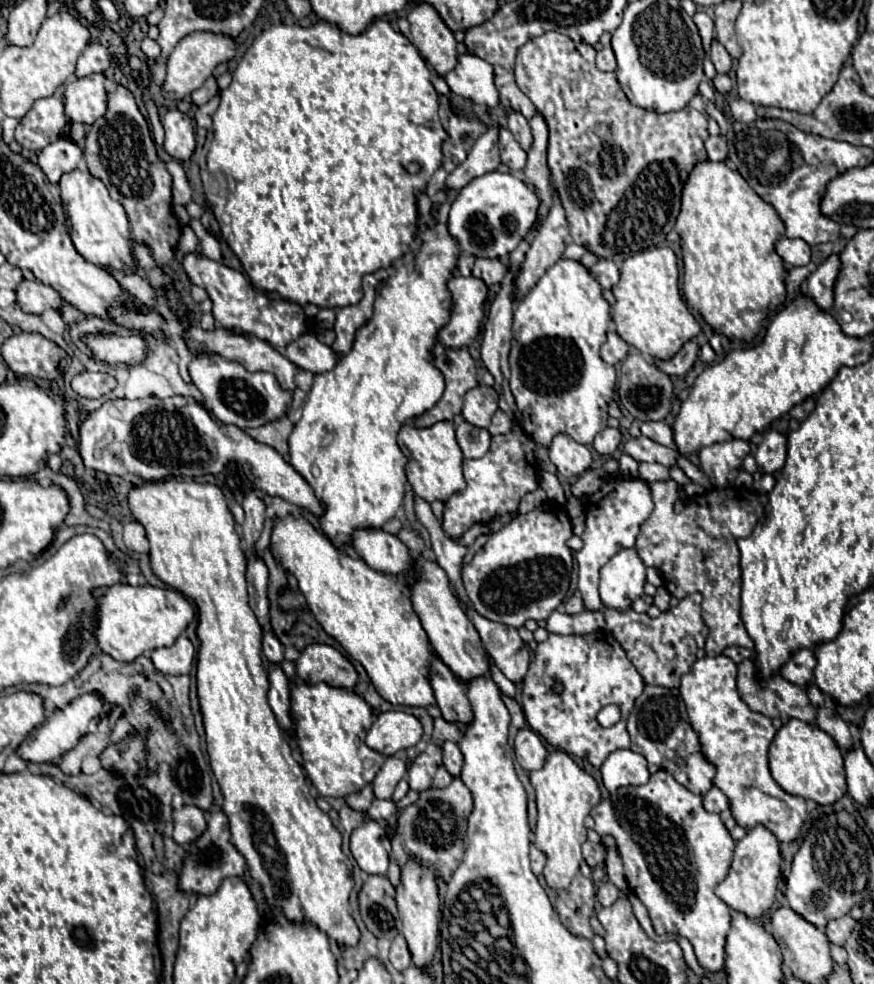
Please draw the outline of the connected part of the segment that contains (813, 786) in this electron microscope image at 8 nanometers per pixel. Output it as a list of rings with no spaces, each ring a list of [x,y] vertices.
[[[788,719],[776,731],[776,737],[768,751],[768,761],[772,777],[786,793],[812,799],[820,805],[834,803],[846,793],[846,779],[842,777],[844,775],[842,751],[836,745],[836,741],[818,725],[800,719]]]

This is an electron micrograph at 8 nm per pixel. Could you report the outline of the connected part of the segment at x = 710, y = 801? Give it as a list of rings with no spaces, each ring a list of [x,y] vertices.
[[[712,787],[706,795],[704,795],[704,807],[710,811],[710,813],[720,813],[724,809],[730,809],[730,801],[728,797],[718,789],[718,787]]]

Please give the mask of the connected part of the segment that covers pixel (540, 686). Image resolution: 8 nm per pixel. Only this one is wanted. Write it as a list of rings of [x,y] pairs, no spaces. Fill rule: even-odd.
[[[604,631],[588,635],[550,635],[538,643],[534,661],[530,663],[528,675],[522,687],[522,709],[528,725],[542,735],[550,745],[588,759],[594,767],[616,749],[630,747],[626,733],[626,717],[634,707],[634,701],[644,691],[644,681],[636,667],[628,661],[622,645]],[[554,679],[562,681],[564,691],[556,695],[552,691]],[[606,705],[618,705],[622,719],[614,727],[600,727],[596,715]]]

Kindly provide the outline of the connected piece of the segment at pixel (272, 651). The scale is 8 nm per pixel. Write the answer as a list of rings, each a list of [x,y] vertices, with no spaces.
[[[272,629],[264,631],[264,639],[262,639],[262,645],[264,645],[264,655],[268,661],[274,661],[274,663],[280,663],[284,659],[284,649],[282,649],[282,643],[280,639],[274,635]]]

